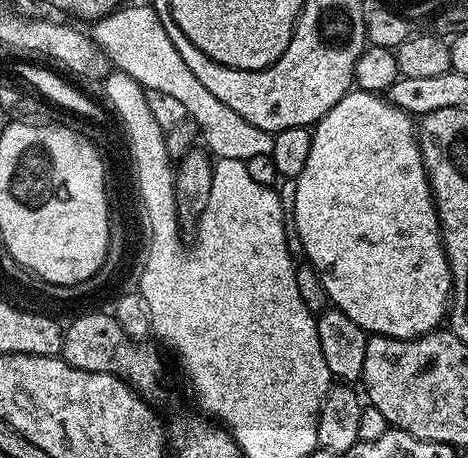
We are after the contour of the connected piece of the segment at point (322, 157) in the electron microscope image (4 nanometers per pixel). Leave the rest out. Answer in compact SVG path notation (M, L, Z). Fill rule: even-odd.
M351 91L345 93L312 129L312 151L308 151L308 163L304 163L304 171L296 179L298 185L294 189L294 213L292 209L292 229L298 232L298 241L306 252L305 260L320 275L320 283L324 283L329 304L339 309L366 331L367 334L396 339L412 339L425 333L432 333L447 320L450 308L450 264L442 246L442 229L438 225L438 212L434 206L434 196L430 193L430 184L424 171L424 163L418 146L416 121L411 114L405 113L395 105L391 105L385 96L376 93Z

